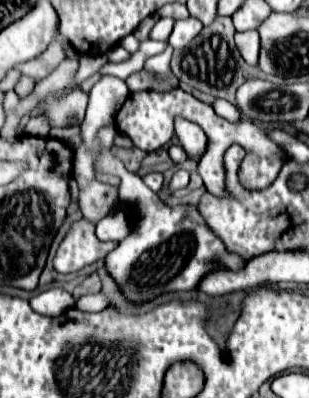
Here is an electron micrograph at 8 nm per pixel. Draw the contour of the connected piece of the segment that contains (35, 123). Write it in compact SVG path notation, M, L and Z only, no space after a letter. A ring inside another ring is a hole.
M40 114L40 116L30 118L30 122L24 128L24 134L28 134L28 136L42 136L42 138L48 136L50 134L50 120L48 120L48 116Z

